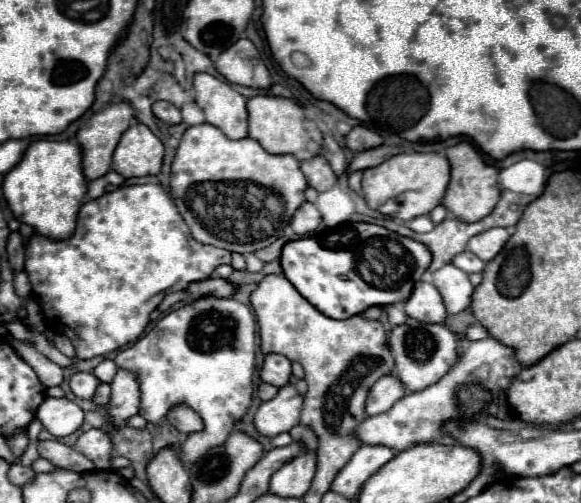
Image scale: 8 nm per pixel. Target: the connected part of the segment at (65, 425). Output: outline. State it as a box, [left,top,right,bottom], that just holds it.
[37,396,83,438]

